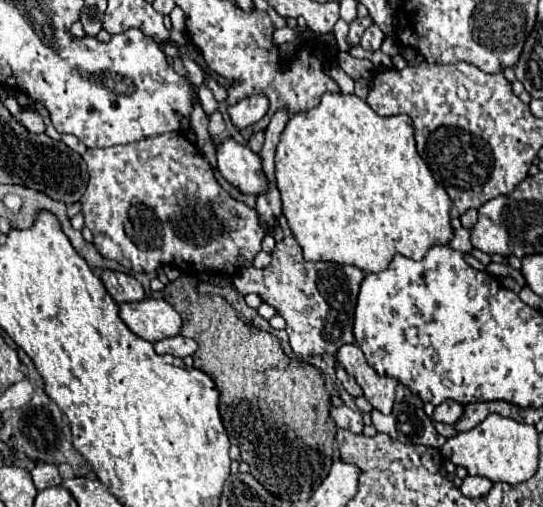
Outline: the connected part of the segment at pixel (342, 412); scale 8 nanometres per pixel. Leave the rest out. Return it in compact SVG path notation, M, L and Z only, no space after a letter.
M346 405L334 407L334 409L330 411L330 415L334 417L336 425L342 427L342 429L348 429L348 431L352 431L352 433L362 433L362 429L364 429L362 413L360 413L360 411L352 411L352 409L346 407Z

